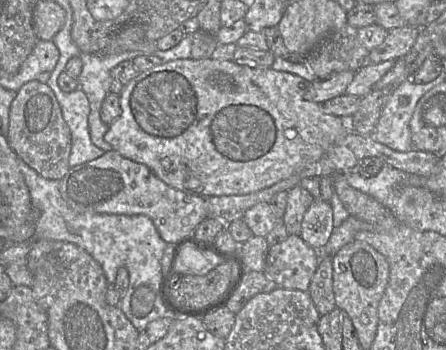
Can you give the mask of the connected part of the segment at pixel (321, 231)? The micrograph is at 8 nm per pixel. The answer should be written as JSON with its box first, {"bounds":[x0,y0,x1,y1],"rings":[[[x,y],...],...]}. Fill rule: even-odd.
{"bounds":[299,199,333,251],"rings":[[[316,199],[304,214],[299,236],[316,251],[320,251],[330,239],[333,229],[333,212],[330,204]]]}

